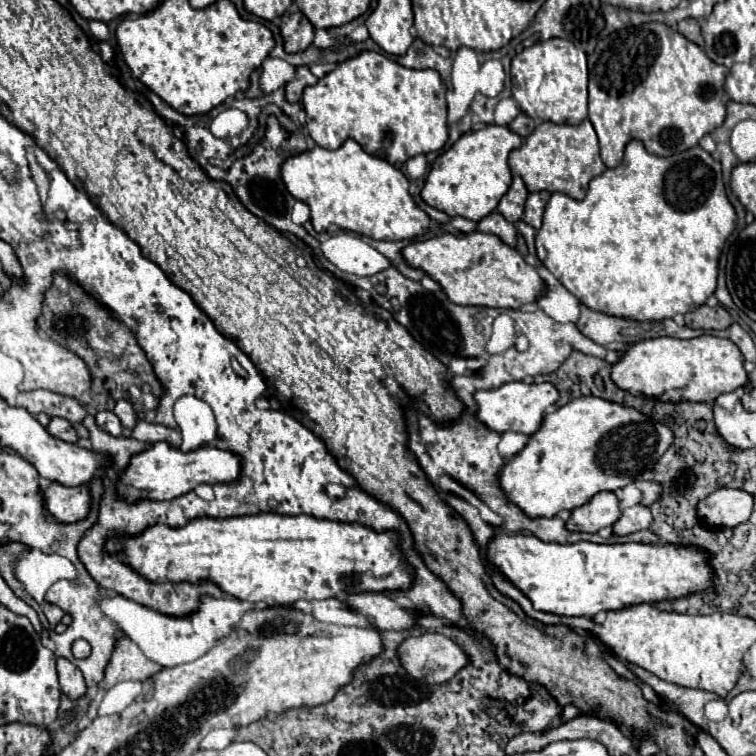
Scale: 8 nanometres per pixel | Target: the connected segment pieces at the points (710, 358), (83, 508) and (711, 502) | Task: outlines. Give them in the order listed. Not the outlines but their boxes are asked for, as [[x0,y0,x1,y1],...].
[[612,335,750,403],[42,483,90,523],[698,487,754,527]]

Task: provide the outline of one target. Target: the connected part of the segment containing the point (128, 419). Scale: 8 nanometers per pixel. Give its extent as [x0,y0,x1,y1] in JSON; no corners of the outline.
[114,399,136,429]

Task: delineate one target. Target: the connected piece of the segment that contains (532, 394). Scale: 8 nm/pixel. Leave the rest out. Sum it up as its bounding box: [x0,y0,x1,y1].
[476,381,558,435]

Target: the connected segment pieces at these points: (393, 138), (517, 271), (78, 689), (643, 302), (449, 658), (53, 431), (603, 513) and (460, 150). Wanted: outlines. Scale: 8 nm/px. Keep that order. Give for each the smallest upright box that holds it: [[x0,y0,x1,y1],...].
[[302,51,448,165],[402,231,546,309],[56,657,86,701],[536,141,736,321],[396,633,468,685],[46,417,78,443],[566,491,620,533],[420,123,522,221]]

